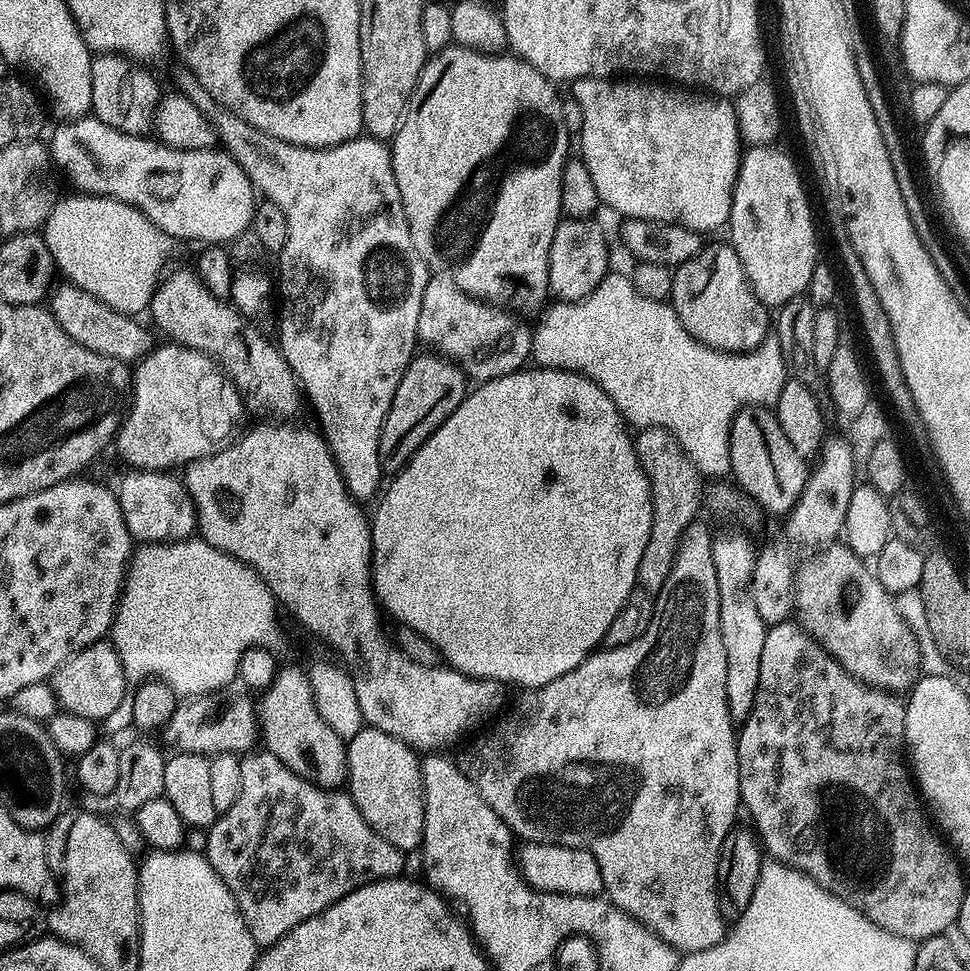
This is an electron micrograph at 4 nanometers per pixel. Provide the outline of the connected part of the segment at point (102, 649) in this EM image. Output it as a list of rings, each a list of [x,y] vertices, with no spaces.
[[[108,638],[86,646],[86,650],[78,650],[78,654],[74,654],[69,660],[62,662],[62,666],[58,666],[56,673],[50,677],[50,683],[59,707],[63,711],[93,722],[107,721],[108,716],[114,714],[114,710],[118,710],[118,706],[122,706],[122,702],[130,692],[128,679],[122,670],[122,658],[118,658],[118,650]]]

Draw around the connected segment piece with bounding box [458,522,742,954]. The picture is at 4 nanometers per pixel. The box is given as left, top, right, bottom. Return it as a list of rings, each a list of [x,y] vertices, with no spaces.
[[[693,522],[682,534],[676,557],[670,566],[670,574],[666,574],[662,590],[655,593],[654,614],[642,638],[634,638],[634,642],[626,642],[626,646],[597,650],[578,666],[574,666],[574,670],[562,674],[562,678],[554,678],[554,682],[521,691],[521,696],[513,704],[511,701],[483,731],[476,734],[481,736],[473,735],[467,741],[469,744],[465,743],[459,749],[461,752],[458,755],[462,774],[470,778],[478,794],[482,794],[494,814],[498,814],[498,818],[508,824],[513,834],[524,842],[565,844],[571,848],[584,848],[594,854],[602,870],[603,895],[681,954],[710,950],[710,946],[716,946],[724,940],[726,920],[720,914],[720,893],[716,887],[718,858],[726,834],[737,823],[736,815],[742,812],[736,749],[738,732],[726,702],[726,650],[722,647],[718,574],[714,571],[712,553],[713,533],[708,532],[707,526],[700,523]]]

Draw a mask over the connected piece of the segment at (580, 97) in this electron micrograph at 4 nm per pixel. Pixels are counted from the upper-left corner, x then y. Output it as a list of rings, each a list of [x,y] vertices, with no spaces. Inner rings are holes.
[[[587,76],[571,85],[571,99],[582,106],[579,155],[590,170],[590,178],[594,178],[601,205],[609,204],[624,218],[681,224],[701,234],[723,229],[730,218],[742,155],[735,103],[716,94],[701,94],[664,82],[635,84],[632,80]]]

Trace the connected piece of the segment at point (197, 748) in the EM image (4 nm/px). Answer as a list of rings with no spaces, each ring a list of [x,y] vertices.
[[[216,694],[184,698],[177,703],[170,722],[162,729],[163,743],[176,752],[193,752],[199,756],[217,758],[223,752],[244,754],[258,744],[258,704],[248,696],[232,696],[228,701],[219,700]]]

